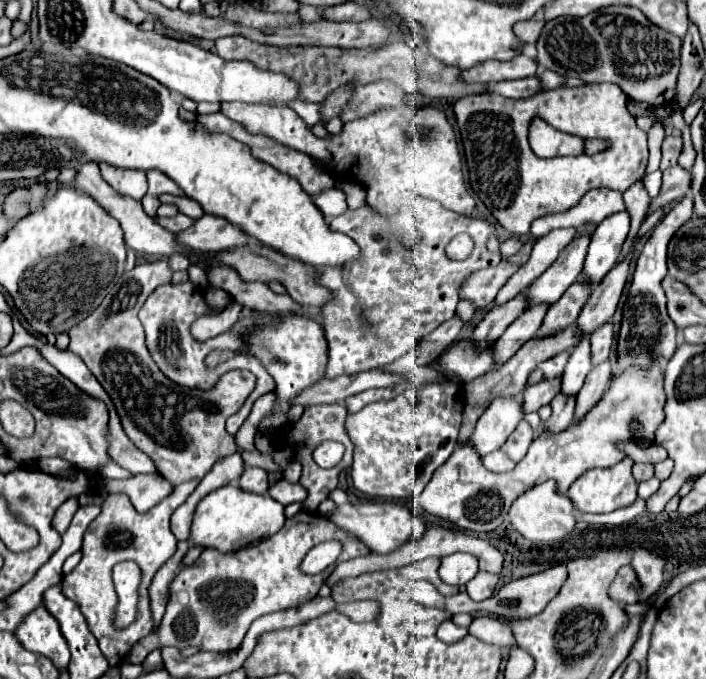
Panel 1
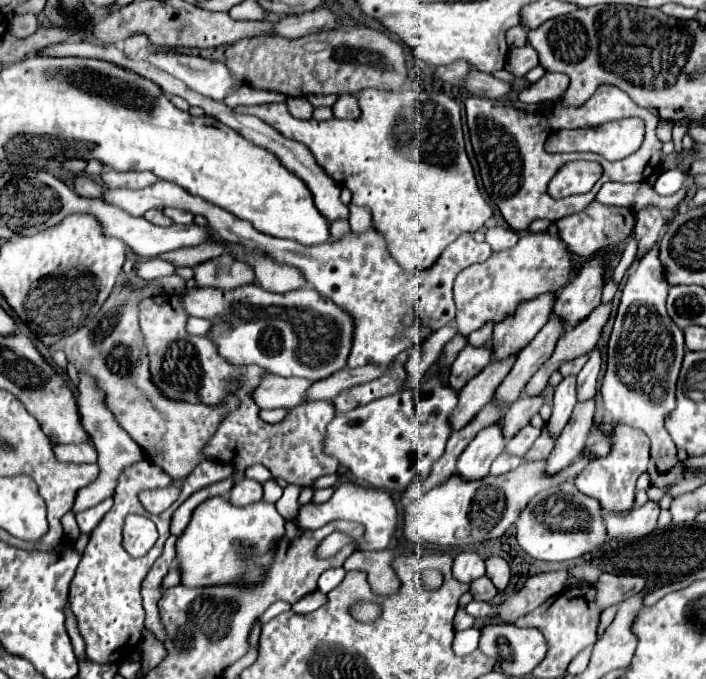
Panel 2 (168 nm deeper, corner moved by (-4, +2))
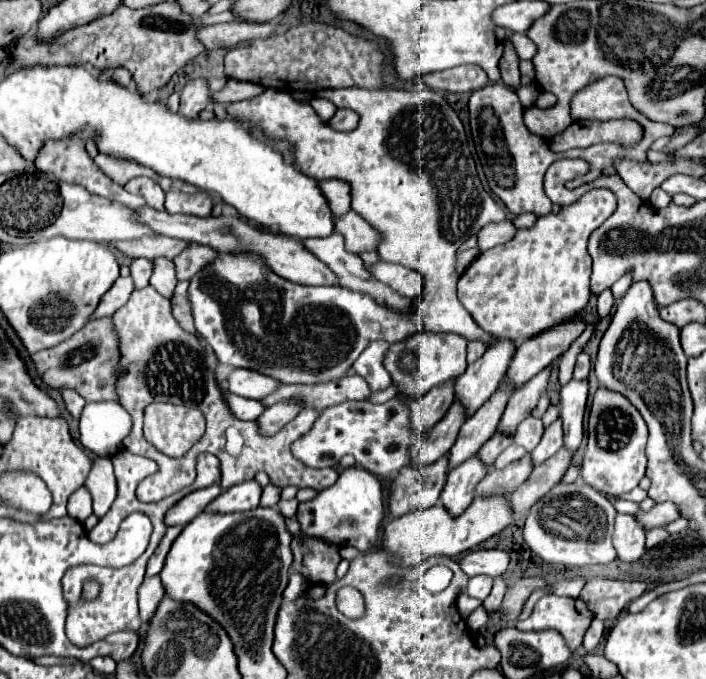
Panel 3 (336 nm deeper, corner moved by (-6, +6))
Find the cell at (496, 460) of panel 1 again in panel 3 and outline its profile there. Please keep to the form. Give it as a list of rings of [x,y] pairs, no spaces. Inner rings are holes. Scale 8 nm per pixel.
[[[510,444],[510,446],[496,458],[494,466],[496,466],[496,468],[504,468],[504,466],[512,464],[514,460],[520,460],[524,454],[526,454],[526,450],[524,450],[522,446],[518,446],[518,444]]]

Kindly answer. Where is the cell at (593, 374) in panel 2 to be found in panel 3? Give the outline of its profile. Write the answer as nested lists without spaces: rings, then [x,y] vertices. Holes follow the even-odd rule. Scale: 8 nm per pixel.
[[[570,380],[560,390],[560,420],[562,420],[562,434],[564,434],[564,446],[574,454],[584,438],[582,418],[586,410],[586,398],[588,398],[588,380]]]

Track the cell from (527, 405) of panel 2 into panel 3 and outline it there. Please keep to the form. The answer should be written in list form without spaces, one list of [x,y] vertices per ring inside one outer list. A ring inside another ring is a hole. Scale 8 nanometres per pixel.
[[[494,434],[494,436],[478,450],[478,460],[480,460],[486,468],[490,468],[490,466],[494,464],[494,460],[498,458],[498,454],[500,454],[504,448],[508,448],[510,444],[512,444],[510,438],[502,436],[502,434]]]

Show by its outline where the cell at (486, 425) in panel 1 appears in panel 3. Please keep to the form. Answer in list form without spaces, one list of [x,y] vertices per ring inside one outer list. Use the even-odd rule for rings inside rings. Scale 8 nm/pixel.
[[[476,456],[456,466],[448,474],[440,500],[452,518],[458,518],[470,506],[470,502],[474,500],[474,488],[482,480],[482,476],[486,476],[486,468]]]

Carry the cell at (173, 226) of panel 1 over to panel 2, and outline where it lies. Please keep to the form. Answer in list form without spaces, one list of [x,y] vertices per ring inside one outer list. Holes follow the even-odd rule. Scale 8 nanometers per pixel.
[[[76,178],[74,190],[86,198],[108,200],[108,204],[124,208],[132,216],[142,216],[148,210],[144,218],[156,226],[172,226],[172,220],[168,220],[168,216],[164,216],[162,210],[150,210],[150,208],[176,206],[192,214],[202,214],[208,220],[208,226],[224,242],[240,244],[248,250],[262,252],[278,264],[296,266],[296,270],[302,272],[304,280],[316,292],[320,292],[324,298],[332,300],[336,306],[340,306],[352,316],[354,336],[352,336],[352,350],[346,364],[348,368],[358,368],[364,364],[388,364],[400,352],[421,344],[432,332],[452,322],[456,316],[456,308],[452,300],[452,286],[454,286],[456,274],[492,256],[492,248],[486,242],[480,244],[474,240],[472,234],[464,234],[456,238],[440,254],[440,260],[436,260],[432,268],[424,272],[404,272],[404,268],[400,268],[400,264],[396,264],[396,260],[388,256],[388,248],[384,244],[382,232],[376,232],[374,228],[366,232],[348,232],[344,234],[344,238],[336,242],[324,242],[320,246],[302,246],[302,244],[296,244],[294,240],[262,234],[252,224],[238,220],[224,208],[210,204],[204,198],[186,192],[178,184],[164,182],[164,180],[158,180],[154,186],[148,186],[142,190],[128,190],[128,188],[108,190],[88,178]]]

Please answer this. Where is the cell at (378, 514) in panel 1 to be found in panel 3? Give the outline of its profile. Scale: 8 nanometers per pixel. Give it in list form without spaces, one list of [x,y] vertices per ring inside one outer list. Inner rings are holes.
[[[344,468],[330,488],[322,490],[310,502],[302,502],[296,512],[296,520],[306,536],[318,536],[330,540],[334,546],[354,546],[360,552],[368,552],[376,546],[380,522],[384,516],[382,488],[378,478],[364,468]]]

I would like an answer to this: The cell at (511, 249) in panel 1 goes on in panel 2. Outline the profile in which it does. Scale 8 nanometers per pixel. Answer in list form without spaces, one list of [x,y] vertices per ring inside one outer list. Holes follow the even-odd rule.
[[[494,226],[494,228],[488,228],[486,242],[492,246],[494,252],[508,250],[508,248],[512,248],[518,242],[518,232],[514,232],[512,228],[498,228],[498,226]]]

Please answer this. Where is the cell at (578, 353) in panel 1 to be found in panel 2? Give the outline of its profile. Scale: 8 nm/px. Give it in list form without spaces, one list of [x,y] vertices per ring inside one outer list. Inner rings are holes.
[[[568,376],[568,378],[564,378],[556,386],[552,416],[546,422],[546,428],[552,434],[552,438],[558,438],[560,436],[562,428],[570,420],[570,414],[574,410],[574,404],[576,404],[576,376]]]

